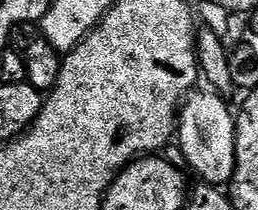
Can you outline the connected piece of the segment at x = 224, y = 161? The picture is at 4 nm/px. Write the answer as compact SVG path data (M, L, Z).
M194 91L185 98L184 104L177 120L177 142L180 141L180 149L190 165L196 171L198 179L207 185L217 187L229 184L234 175L236 165L236 132L235 124L214 123L221 117L224 105L223 98L217 94Z

